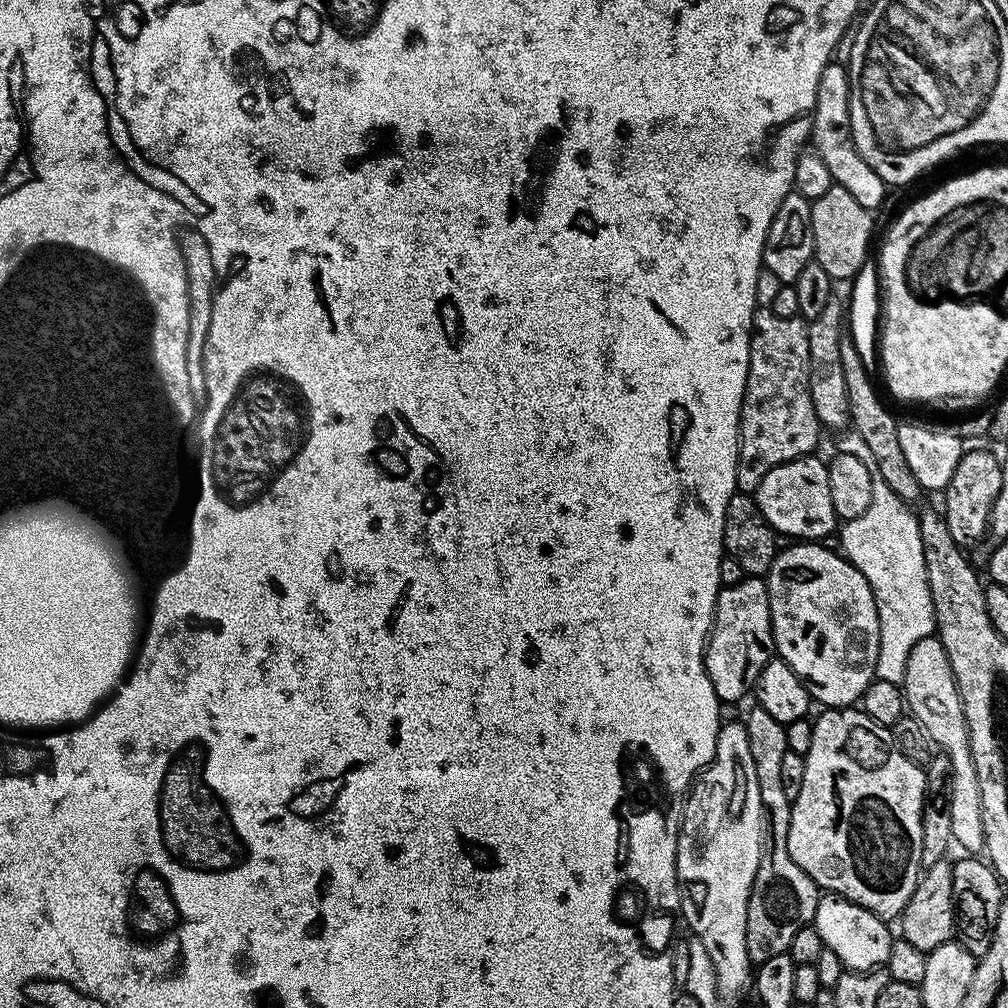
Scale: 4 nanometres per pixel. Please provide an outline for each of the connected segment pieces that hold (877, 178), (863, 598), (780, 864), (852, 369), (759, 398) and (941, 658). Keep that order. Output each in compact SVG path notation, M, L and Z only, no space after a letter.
M830 62L822 70L822 78L816 95L816 107L810 113L812 125L811 143L814 151L830 166L833 181L840 184L863 208L876 210L884 200L886 185L880 175L862 158L852 141L850 126L850 94L848 93L848 69L843 63Z
M792 542L789 548L777 551L776 560L766 577L772 643L774 652L802 678L813 701L825 709L855 705L876 674L880 649L880 623L876 599L862 574L839 551L824 548L820 542Z
M752 706L748 717L743 717L742 723L746 730L746 738L750 738L750 754L754 757L754 771L758 774L758 794L762 794L762 806L764 807L760 861L758 870L754 874L754 882L748 899L748 913L746 914L746 950L749 961L753 965L757 965L766 962L766 958L774 958L774 954L787 952L790 941L794 939L794 934L798 934L798 930L809 927L815 921L822 892L806 874L806 870L802 870L802 866L798 866L798 862L794 862L794 858L790 858L788 849L792 801L788 800L781 781L782 758L788 751L786 727L779 724L771 714L766 714L766 710L762 710L758 706Z
M848 334L841 335L840 349L842 350L842 374L846 374L846 394L850 406L850 424L854 431L866 442L866 447L872 451L874 462L878 466L878 478L898 494L910 506L915 505L915 500L922 495L918 478L914 478L914 470L906 463L906 454L902 454L902 445L898 443L898 420L888 413L886 405L880 401L868 372L864 369L864 360L856 349L854 341Z
M757 307L756 315L752 318L752 341L750 342L750 366L748 367L748 377L746 378L746 390L744 391L744 401L740 411L740 449L738 450L738 462L736 463L736 486L741 493L755 493L756 487L774 470L774 466L782 466L786 462L796 460L800 456L807 456L815 453L816 443L820 440L822 425L818 414L814 414L814 402L810 398L810 342L808 341L807 323L799 315L779 316L772 308Z
M933 634L922 638L910 658L906 658L906 674L902 685L907 711L930 734L933 745L950 758L954 770L954 790L950 794L950 830L952 839L965 848L965 853L984 852L984 831L982 830L982 794L978 790L978 774L972 761L972 747L968 741L968 723L960 701L960 691L950 666L950 658L942 646L939 636Z

